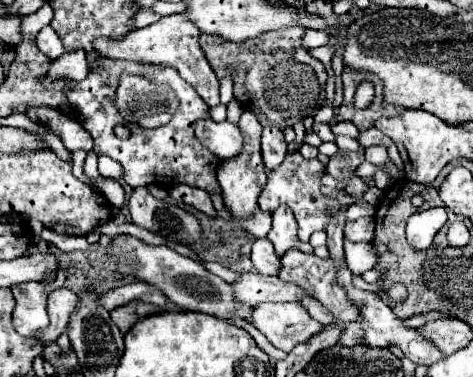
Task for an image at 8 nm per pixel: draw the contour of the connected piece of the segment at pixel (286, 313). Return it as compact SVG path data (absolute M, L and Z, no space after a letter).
M265 302L253 312L253 324L267 340L285 352L321 332L321 324L301 308L297 302Z

